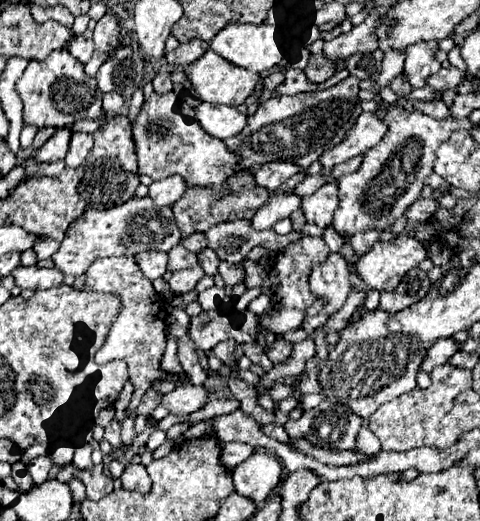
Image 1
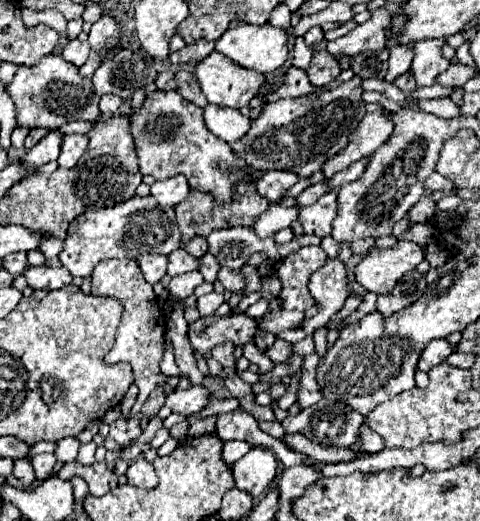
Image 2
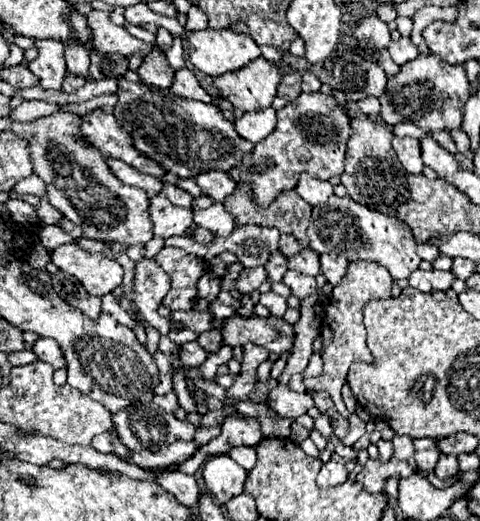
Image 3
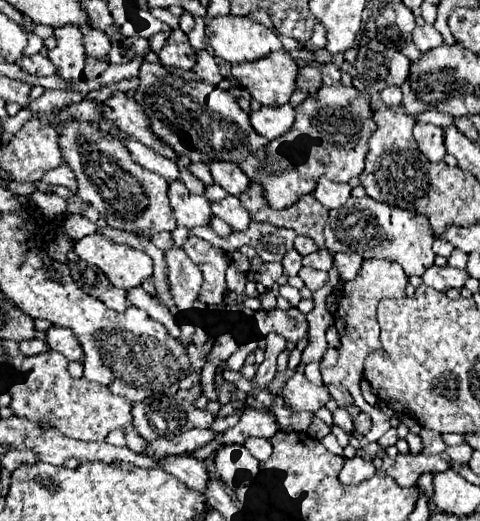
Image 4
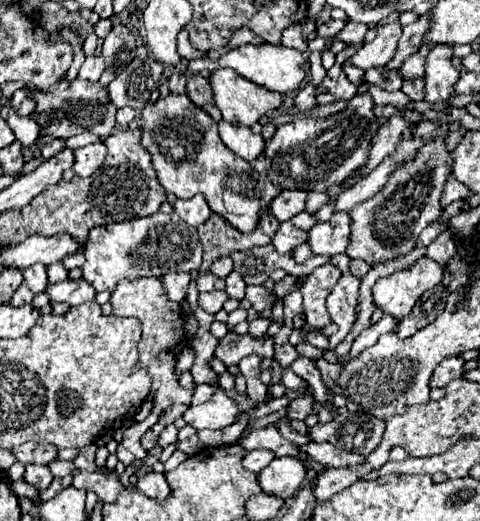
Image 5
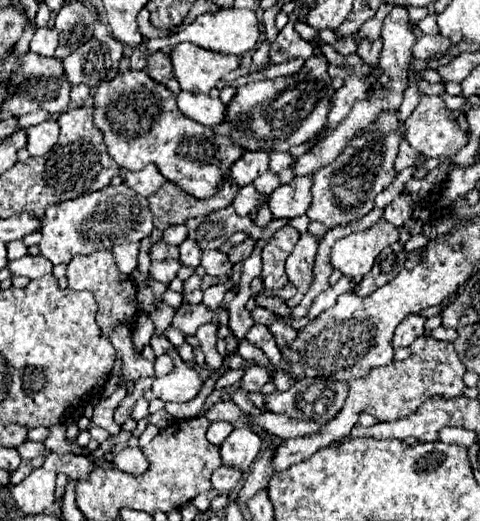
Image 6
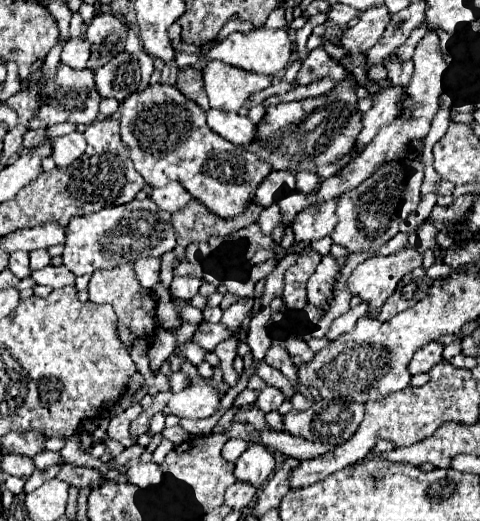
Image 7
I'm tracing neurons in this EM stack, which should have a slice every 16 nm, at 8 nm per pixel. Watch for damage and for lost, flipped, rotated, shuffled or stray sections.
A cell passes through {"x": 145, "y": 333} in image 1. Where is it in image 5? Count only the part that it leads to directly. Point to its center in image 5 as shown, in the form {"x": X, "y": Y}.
{"x": 163, "y": 341}

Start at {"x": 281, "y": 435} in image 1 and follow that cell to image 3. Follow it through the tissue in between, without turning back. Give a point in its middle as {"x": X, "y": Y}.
{"x": 203, "y": 435}

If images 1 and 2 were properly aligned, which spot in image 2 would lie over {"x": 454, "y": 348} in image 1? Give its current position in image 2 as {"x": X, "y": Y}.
{"x": 450, "y": 348}

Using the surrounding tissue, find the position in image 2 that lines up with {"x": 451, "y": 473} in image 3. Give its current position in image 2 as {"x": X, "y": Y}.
{"x": 17, "y": 476}

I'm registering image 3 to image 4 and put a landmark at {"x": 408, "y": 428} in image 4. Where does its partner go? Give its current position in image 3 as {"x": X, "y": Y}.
{"x": 381, "y": 432}

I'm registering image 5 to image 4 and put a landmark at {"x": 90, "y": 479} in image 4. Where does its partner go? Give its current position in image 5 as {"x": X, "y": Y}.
{"x": 419, "y": 493}

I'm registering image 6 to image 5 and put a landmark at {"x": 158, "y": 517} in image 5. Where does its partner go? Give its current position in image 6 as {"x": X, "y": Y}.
{"x": 135, "y": 493}

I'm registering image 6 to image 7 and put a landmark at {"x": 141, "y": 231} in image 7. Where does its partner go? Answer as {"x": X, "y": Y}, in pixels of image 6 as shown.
{"x": 117, "y": 217}

